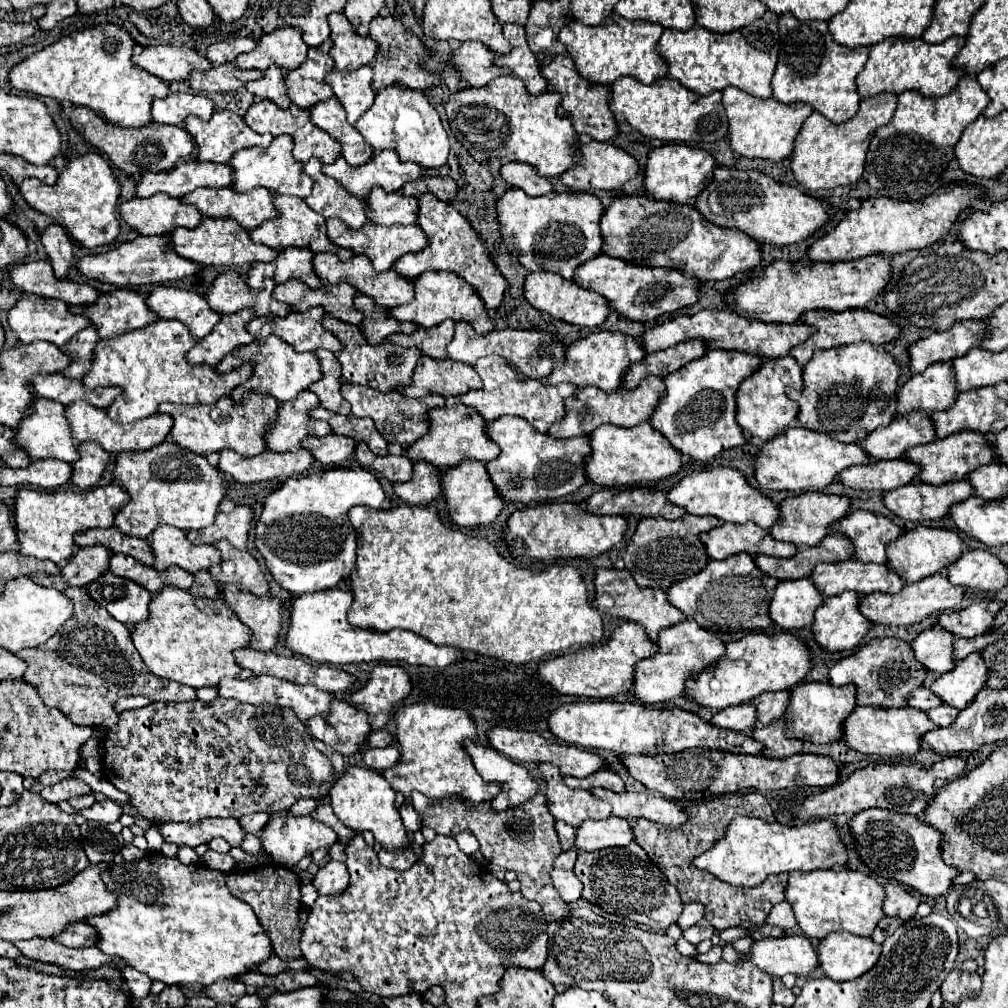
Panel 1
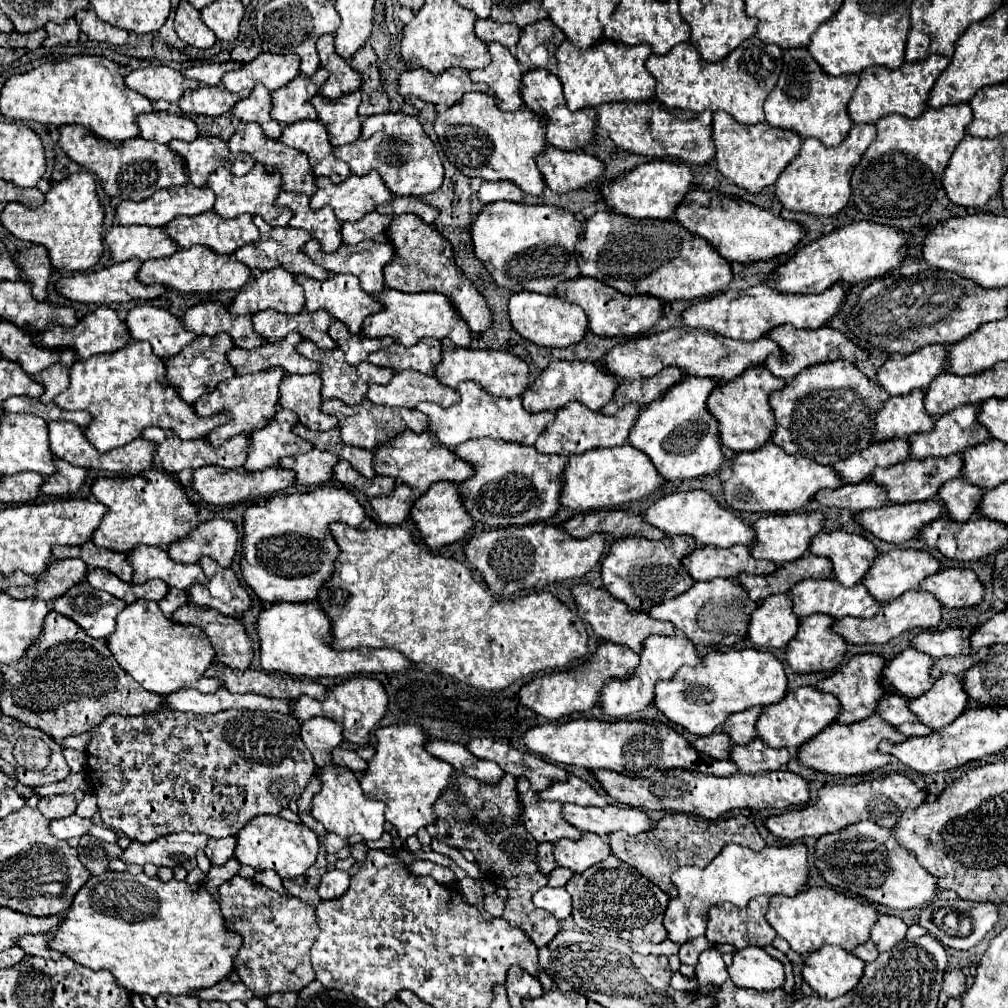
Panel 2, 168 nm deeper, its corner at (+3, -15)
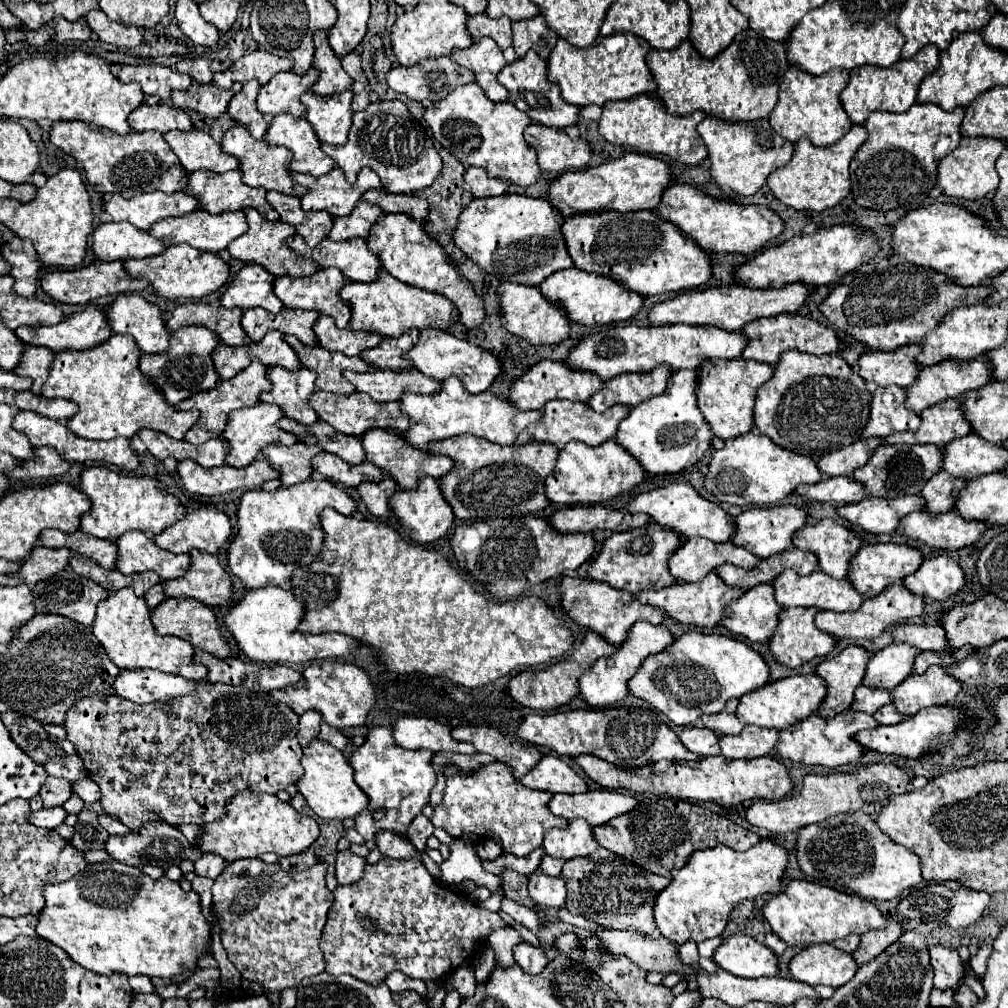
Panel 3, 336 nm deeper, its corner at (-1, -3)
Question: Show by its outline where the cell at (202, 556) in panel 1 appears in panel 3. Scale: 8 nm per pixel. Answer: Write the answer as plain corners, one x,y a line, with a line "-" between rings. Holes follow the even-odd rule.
127,532
117,540
117,562
115,570
121,574
135,574
153,570
161,580
179,578
189,568
187,554
173,554
155,548
155,542
143,532

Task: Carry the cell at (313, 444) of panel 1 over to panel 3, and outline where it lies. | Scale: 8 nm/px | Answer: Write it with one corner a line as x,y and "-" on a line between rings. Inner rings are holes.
293,444
289,448
285,446
267,446
263,448
265,460
281,472
279,480
281,486
293,486
299,482
305,482
313,470
311,470
311,460
321,452
319,446
315,444

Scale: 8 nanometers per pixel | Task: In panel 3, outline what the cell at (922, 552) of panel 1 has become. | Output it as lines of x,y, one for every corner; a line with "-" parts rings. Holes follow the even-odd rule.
863,544
857,556
851,558
851,566
847,572
847,580
851,586
863,596
877,596
883,588
891,584
901,584
907,574
913,574
923,562
923,554
917,548
905,544

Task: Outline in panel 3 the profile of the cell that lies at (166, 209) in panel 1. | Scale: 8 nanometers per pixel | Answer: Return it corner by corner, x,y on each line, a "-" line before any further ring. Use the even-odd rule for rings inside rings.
129,222
99,224
93,232
93,254
103,260
127,260
127,258
151,258
165,248
161,240
147,236
145,230
137,230

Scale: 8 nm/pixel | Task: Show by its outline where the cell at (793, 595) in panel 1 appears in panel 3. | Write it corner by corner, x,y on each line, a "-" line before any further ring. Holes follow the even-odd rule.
757,584
729,604
721,626
751,642
767,642
777,628
781,610
783,606
775,602
771,584

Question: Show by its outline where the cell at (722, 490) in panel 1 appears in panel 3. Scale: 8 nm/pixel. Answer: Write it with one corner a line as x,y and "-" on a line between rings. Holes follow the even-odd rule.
671,484
665,488
655,488
651,492
643,492
627,504
627,510
631,514
645,512
651,516
653,522
657,522
659,526
663,526
667,530
677,532
683,538
703,536
703,538
719,544
719,542
727,542
735,532
735,524
733,524
731,516
725,510
721,510
719,504
699,496
689,484

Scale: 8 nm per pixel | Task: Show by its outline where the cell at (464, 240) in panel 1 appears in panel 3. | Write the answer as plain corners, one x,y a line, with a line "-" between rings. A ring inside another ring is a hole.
381,214
371,228
367,248
381,260
381,266
387,268
387,272
397,280
449,298
457,306
459,322
463,326
467,328
481,326
485,318
483,300
473,292
471,284
467,284
467,280
459,276
457,268
449,262
443,248
437,242
429,240
429,236
413,218
409,218
407,214

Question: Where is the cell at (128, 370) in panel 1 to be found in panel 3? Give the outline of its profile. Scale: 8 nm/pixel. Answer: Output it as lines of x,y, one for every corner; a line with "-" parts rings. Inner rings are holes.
113,334
91,350
63,350
55,354
47,382
41,394
49,400
67,398
79,406
79,412
67,420
69,430
87,440
113,440
117,436
131,438
143,428
163,432
175,440
183,440
185,432
195,424
199,412
179,412
169,406
155,384
139,372
139,348
131,336

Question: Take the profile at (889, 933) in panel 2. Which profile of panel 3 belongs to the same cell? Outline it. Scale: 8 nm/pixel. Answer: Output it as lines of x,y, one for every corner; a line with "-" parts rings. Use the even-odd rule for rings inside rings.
887,918
885,930
873,930
873,932
867,932
867,934
861,936
859,948
851,954
855,958
855,964
861,966
861,964
871,962
881,952
885,952
899,936
901,936
901,926
895,920

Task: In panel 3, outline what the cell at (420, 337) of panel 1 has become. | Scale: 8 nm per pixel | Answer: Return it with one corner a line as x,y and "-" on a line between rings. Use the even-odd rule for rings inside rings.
407,330
403,336
395,338
381,338
377,348
371,348
367,352
361,352
361,360
365,360
369,366
379,368
379,370
407,370
411,368
411,362
403,360
403,354
415,346
415,340
419,338
419,332

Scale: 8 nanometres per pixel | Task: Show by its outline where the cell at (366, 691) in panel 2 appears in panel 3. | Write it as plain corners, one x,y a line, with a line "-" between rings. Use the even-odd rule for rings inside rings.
333,660
313,662
301,672
301,680
297,684
275,690
271,692
271,696
281,704
287,704
299,716
307,710
317,710
323,716
323,722
339,730
363,726
371,706
375,704
375,688
371,686
367,672
363,668
357,668
355,664
343,664

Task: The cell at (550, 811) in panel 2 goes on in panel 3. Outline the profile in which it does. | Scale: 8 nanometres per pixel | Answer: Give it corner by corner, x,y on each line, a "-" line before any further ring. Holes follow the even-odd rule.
501,762
483,764
483,768
479,768
477,772
467,774
467,776
463,776
459,768
447,766
445,768
445,780
447,780
445,796
443,796
443,802
435,808
435,812
431,816
431,822
433,822
435,828
443,828
445,832
449,832
455,838
459,838
459,836
471,836
471,838
477,838
477,840
495,838
495,840
499,840
499,844
505,852
515,854
515,856
529,856
535,848
541,846
543,834
547,830
567,828
567,824
569,824
565,818
553,816
551,810
547,808
547,802
553,796
551,792
539,792
539,790
525,788
523,784
519,784
511,776
511,770

